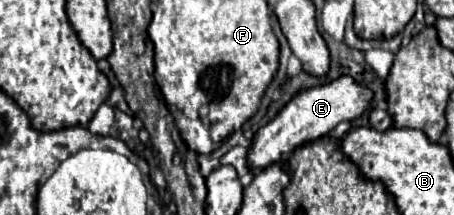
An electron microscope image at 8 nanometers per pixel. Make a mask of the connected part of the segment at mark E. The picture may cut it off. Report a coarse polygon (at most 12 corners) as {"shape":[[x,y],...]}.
{"shape":[[351,76],[299,92],[255,132],[249,168],[265,170],[369,110]]}

